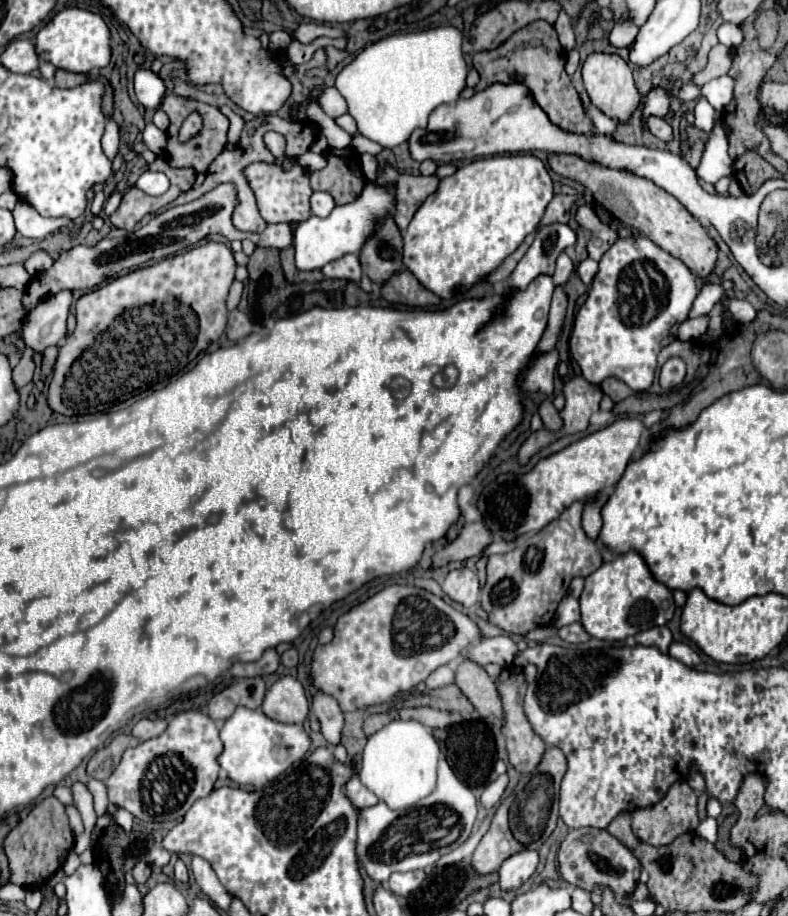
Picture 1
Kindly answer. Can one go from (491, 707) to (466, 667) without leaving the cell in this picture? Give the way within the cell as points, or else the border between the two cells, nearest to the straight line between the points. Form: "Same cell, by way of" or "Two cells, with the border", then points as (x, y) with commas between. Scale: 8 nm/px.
Same cell, by way of (472, 687)

